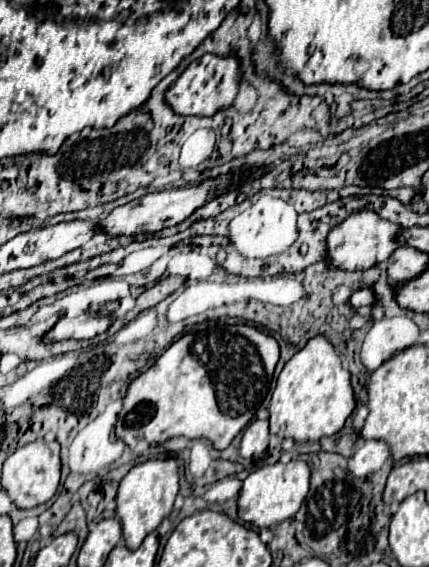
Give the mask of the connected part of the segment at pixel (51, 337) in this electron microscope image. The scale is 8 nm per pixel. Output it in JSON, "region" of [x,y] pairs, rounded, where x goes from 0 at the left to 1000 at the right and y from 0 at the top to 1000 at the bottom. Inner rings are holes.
{"region":[[[196,552],[172,563],[140,563],[117,584],[98,591],[103,605],[131,605],[131,601],[154,601],[154,598],[214,598],[228,587],[242,587],[256,577],[261,563],[238,559],[224,563],[210,552]]]}

